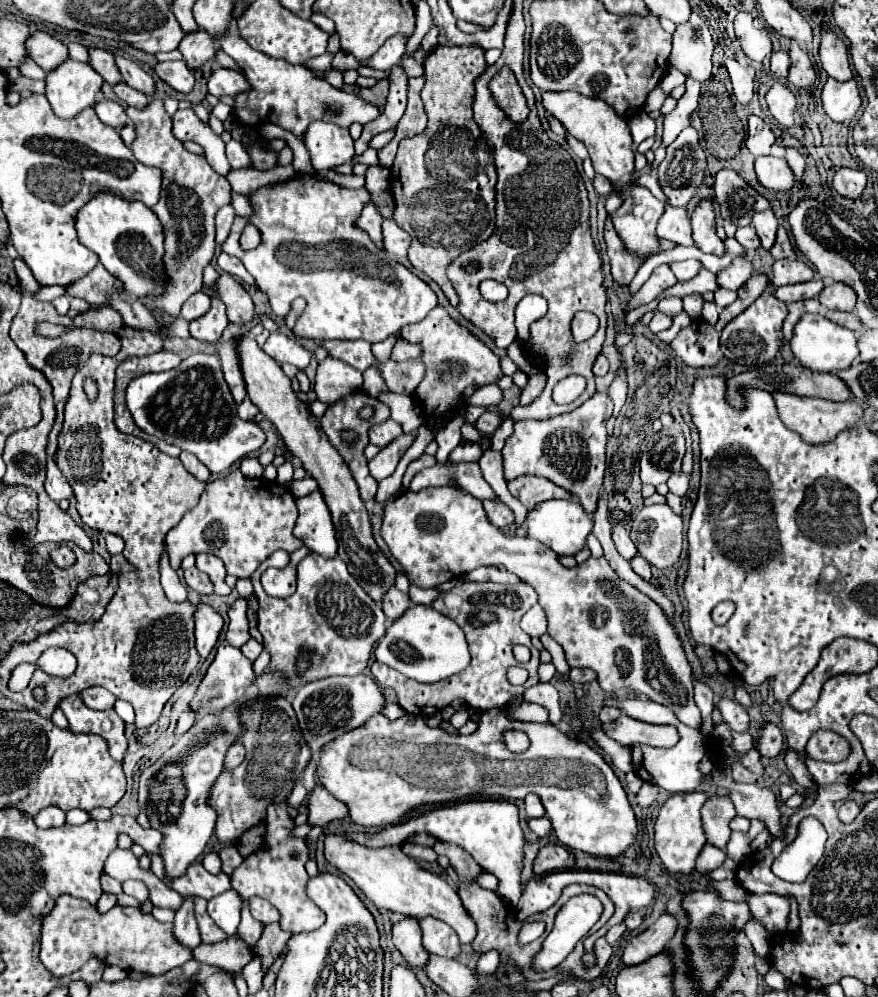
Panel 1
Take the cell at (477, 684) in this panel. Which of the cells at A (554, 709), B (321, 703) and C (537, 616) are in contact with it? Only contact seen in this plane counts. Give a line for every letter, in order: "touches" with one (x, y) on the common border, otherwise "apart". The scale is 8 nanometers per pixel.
A: touches (528, 688)
B: touches (376, 681)
C: touches (521, 619)

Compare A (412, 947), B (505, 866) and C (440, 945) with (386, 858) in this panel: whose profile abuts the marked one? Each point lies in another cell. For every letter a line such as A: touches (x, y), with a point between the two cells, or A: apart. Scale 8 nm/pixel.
A: touches (410, 917)
B: touches (368, 845)
C: touches (447, 924)

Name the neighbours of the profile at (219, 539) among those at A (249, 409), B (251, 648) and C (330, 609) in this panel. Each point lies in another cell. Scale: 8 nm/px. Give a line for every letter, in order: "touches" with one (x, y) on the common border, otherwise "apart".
A: apart
B: apart
C: touches (267, 558)

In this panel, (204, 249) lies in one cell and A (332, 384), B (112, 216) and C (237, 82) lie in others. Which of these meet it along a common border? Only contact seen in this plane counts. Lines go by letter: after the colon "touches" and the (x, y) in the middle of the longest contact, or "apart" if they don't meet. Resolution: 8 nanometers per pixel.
A: apart
B: touches (164, 256)
C: apart

